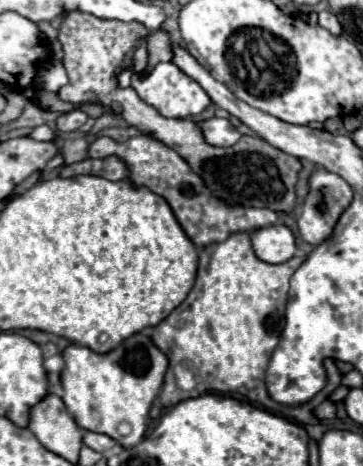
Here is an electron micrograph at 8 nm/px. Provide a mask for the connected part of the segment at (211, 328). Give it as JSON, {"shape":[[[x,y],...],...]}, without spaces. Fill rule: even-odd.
{"shape":[[[247,233],[231,235],[225,243],[213,243],[207,249],[203,249],[203,253],[199,255],[195,287],[191,289],[187,299],[155,327],[153,333],[153,343],[169,359],[169,369],[165,373],[161,393],[163,407],[177,405],[183,399],[197,397],[213,389],[215,393],[243,395],[249,401],[259,403],[269,413],[281,415],[299,425],[319,423],[319,419],[313,415],[313,409],[341,385],[341,373],[333,359],[325,361],[327,385],[305,405],[279,405],[269,397],[265,389],[265,369],[285,325],[289,279],[303,261],[305,255],[295,255],[281,265],[269,265],[255,257]],[[179,361],[191,361],[199,369],[199,385],[193,391],[181,391],[175,383],[173,367]]]}

